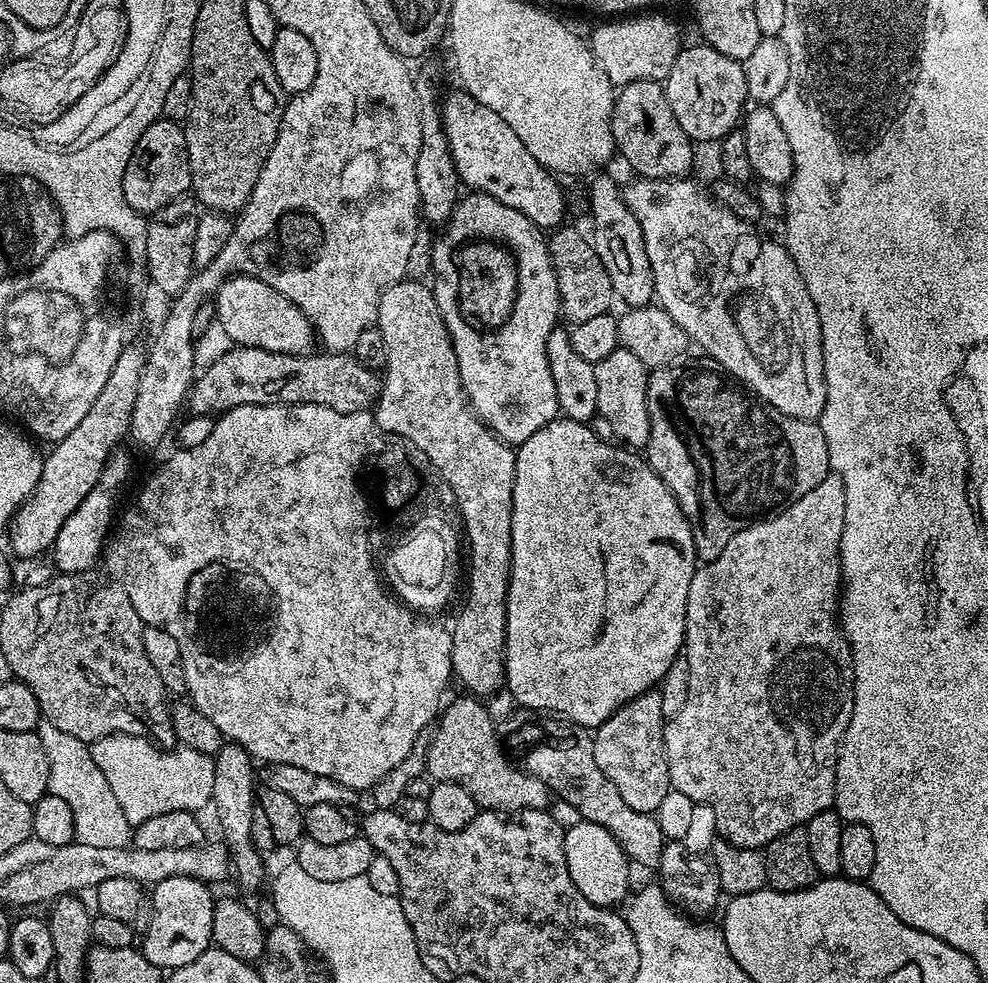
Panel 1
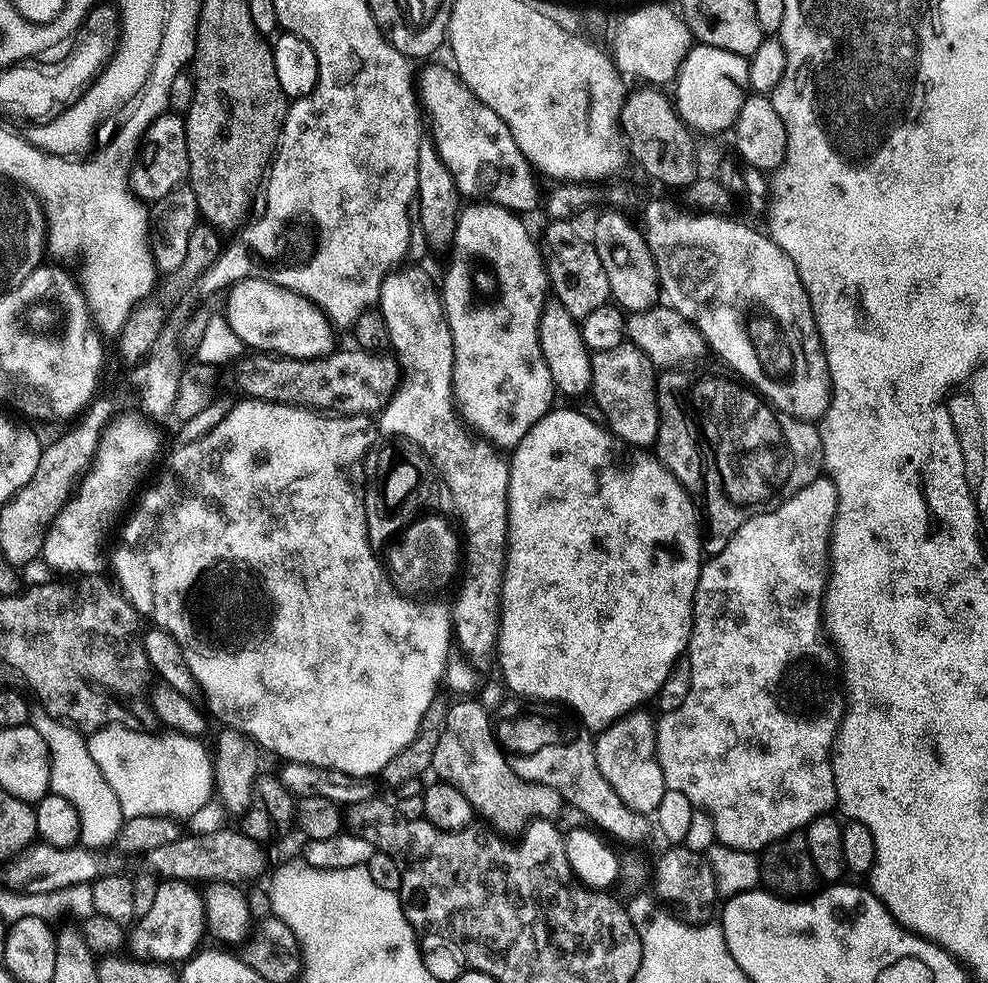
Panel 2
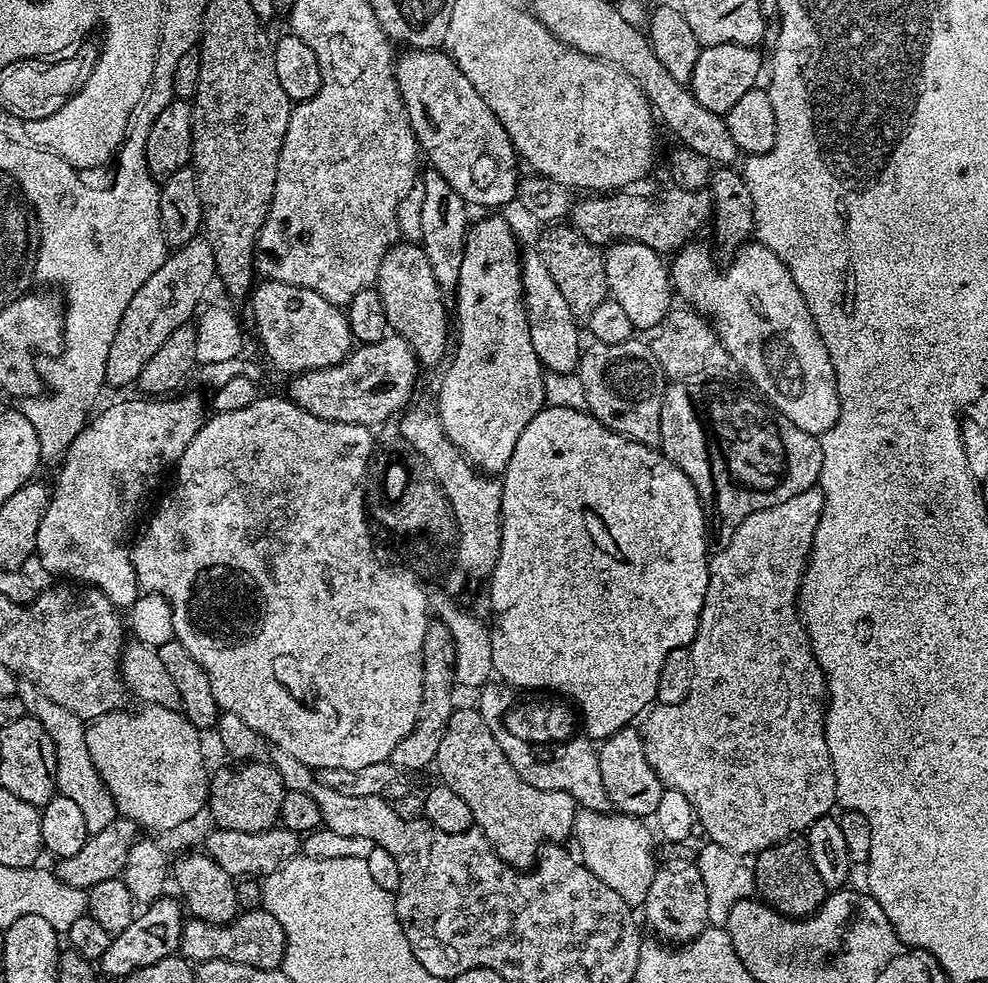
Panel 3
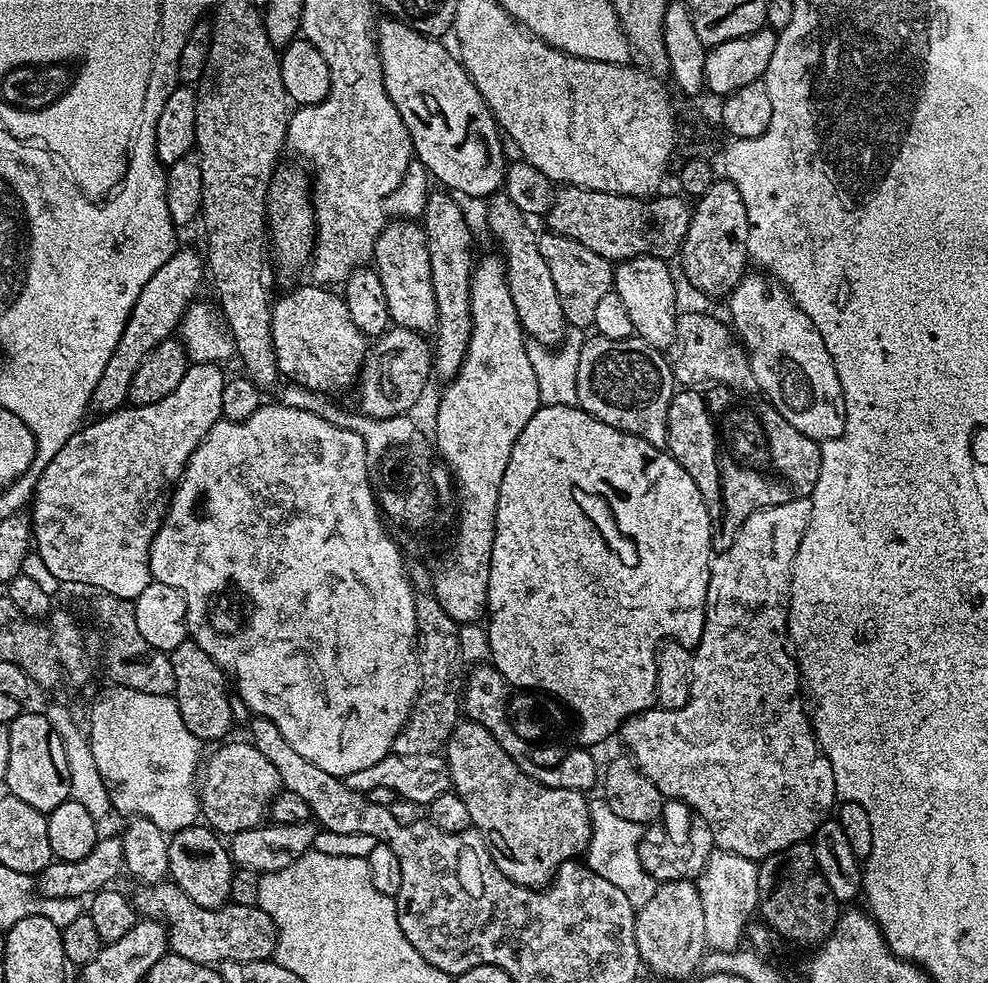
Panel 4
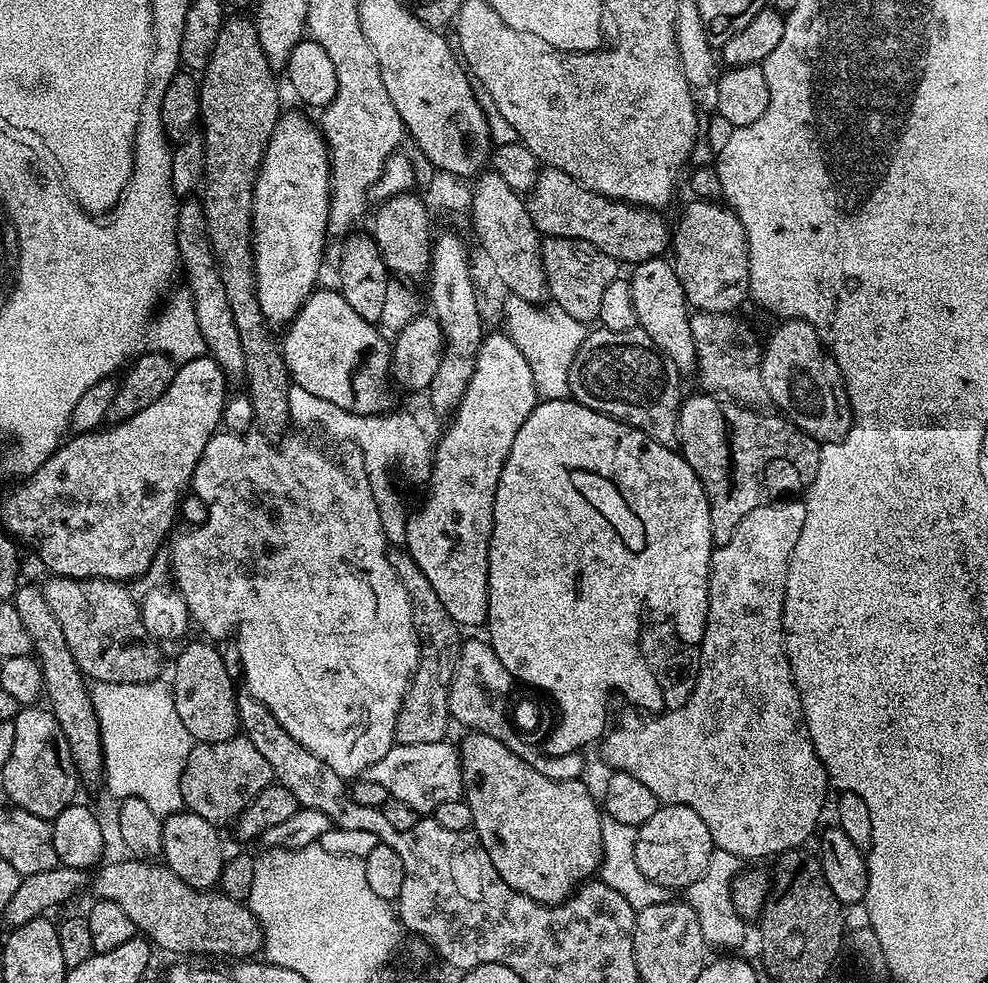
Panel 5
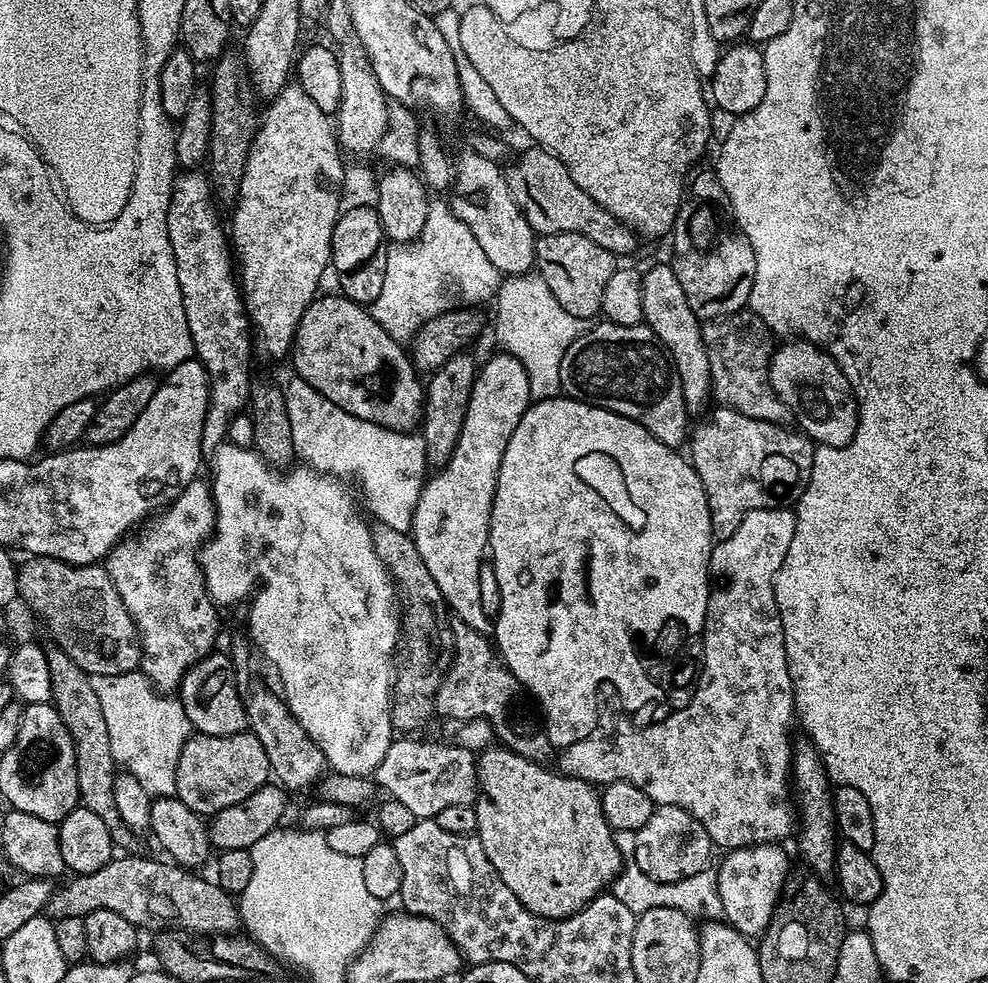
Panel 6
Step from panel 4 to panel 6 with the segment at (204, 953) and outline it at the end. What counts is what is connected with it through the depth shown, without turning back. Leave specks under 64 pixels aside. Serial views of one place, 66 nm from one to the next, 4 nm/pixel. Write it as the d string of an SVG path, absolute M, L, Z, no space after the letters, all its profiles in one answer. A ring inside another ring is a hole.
M114 856L106 866L93 874L75 875L64 886L53 891L45 915L53 921L88 916L94 910L108 909L122 913L139 929L160 932L172 927L200 938L232 934L241 927L237 901L224 892L218 883L203 880L200 874L169 860L142 856Z

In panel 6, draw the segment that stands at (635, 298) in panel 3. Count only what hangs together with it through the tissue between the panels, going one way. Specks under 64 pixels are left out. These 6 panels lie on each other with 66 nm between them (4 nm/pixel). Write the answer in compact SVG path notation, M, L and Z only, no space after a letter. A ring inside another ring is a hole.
M671 263L656 264L648 273L645 271L640 277L640 293L643 323L647 324L650 330L654 330L657 341L667 352L668 359L678 374L678 382L682 386L684 405L687 406L689 413L696 414L700 411L703 413L709 407L712 396L710 360L706 358L704 329L694 310L690 310L686 294L682 294L682 286L678 282L678 274L674 274Z

